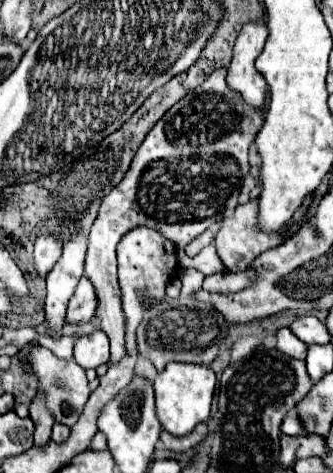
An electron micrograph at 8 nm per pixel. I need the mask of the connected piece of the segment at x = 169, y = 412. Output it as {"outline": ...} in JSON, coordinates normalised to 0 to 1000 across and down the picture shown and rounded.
{"outline":[[[508,767],[489,784],[471,789],[459,805],[465,822],[465,865],[477,894],[495,911],[508,911],[526,924],[550,924],[574,915],[574,907],[622,890],[634,873],[634,848],[646,827],[646,789],[616,772],[580,772],[580,767]]]}

